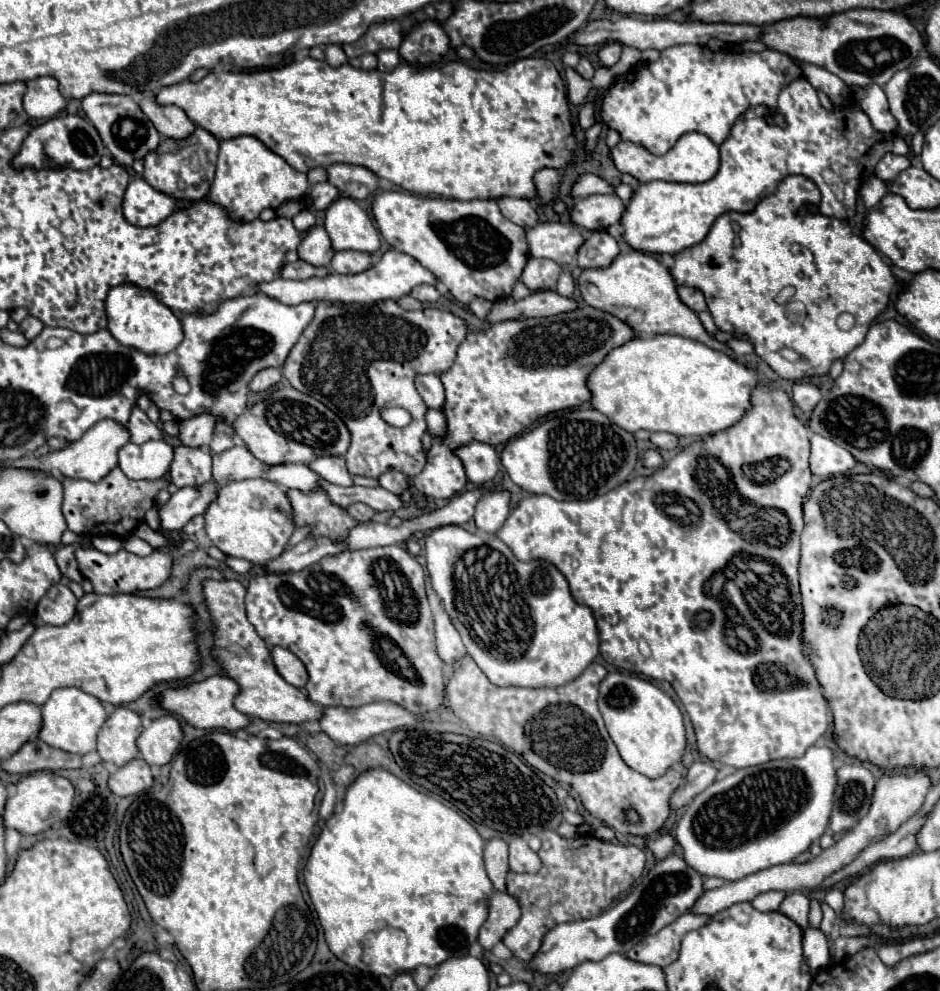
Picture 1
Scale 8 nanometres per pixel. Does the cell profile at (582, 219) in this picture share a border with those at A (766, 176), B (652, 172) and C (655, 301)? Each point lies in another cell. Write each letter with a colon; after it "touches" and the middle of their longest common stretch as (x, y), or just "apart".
A: touches (622, 214)
B: apart
C: apart

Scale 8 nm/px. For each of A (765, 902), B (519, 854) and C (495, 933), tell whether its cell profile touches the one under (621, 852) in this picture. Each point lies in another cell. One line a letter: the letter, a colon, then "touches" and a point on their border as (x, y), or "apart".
A: apart
B: touches (530, 872)
C: touches (520, 914)

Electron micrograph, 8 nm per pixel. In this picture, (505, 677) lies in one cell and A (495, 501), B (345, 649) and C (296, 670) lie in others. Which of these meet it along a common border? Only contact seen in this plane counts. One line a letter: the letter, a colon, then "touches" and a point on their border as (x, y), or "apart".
A: touches (485, 532)
B: touches (426, 573)
C: apart

